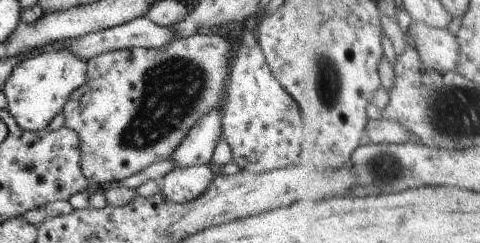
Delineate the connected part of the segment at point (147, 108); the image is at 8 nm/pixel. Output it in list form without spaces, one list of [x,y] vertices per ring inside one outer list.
[[[213,31],[211,34],[201,35],[193,33],[188,37],[181,37],[167,43],[164,47],[158,49],[148,49],[145,47],[131,47],[126,49],[117,49],[107,51],[94,57],[86,62],[87,74],[86,81],[73,90],[63,105],[62,114],[64,116],[64,126],[73,129],[80,140],[80,169],[83,176],[92,184],[93,188],[116,184],[122,178],[127,178],[131,174],[141,172],[153,162],[165,160],[175,150],[175,147],[182,141],[182,138],[189,132],[189,129],[205,113],[216,107],[221,106],[223,102],[224,90],[228,79],[230,68],[230,57],[232,56],[232,44],[230,40],[219,31]]]

